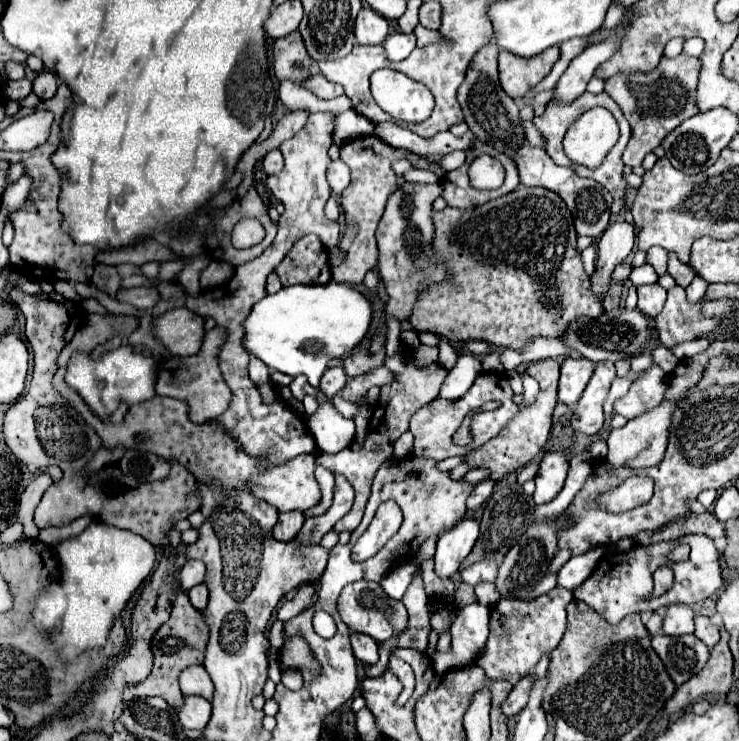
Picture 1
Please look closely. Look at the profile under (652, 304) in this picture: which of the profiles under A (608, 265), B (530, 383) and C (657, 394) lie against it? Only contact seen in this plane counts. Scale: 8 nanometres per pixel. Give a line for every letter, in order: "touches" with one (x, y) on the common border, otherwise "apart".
A: apart
B: apart
C: apart

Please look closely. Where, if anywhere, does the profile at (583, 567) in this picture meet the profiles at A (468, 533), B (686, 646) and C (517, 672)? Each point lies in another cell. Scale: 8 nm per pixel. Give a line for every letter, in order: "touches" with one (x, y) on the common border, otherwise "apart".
A: apart
B: apart
C: touches (565, 588)

